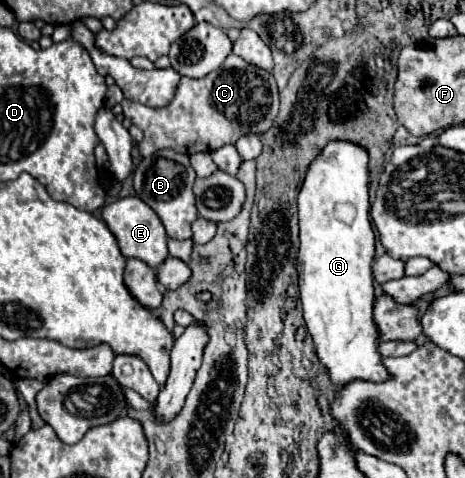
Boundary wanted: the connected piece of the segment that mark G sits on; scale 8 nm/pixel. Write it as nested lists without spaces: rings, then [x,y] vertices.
[[[331,141],[323,153],[311,163],[303,187],[299,191],[299,291],[303,317],[307,331],[313,337],[315,353],[321,365],[329,371],[331,383],[337,389],[343,389],[349,381],[373,381],[381,383],[391,379],[387,367],[383,367],[383,355],[379,353],[379,329],[373,319],[373,273],[371,261],[375,257],[375,233],[369,221],[369,171],[367,171],[367,151],[349,141]]]

